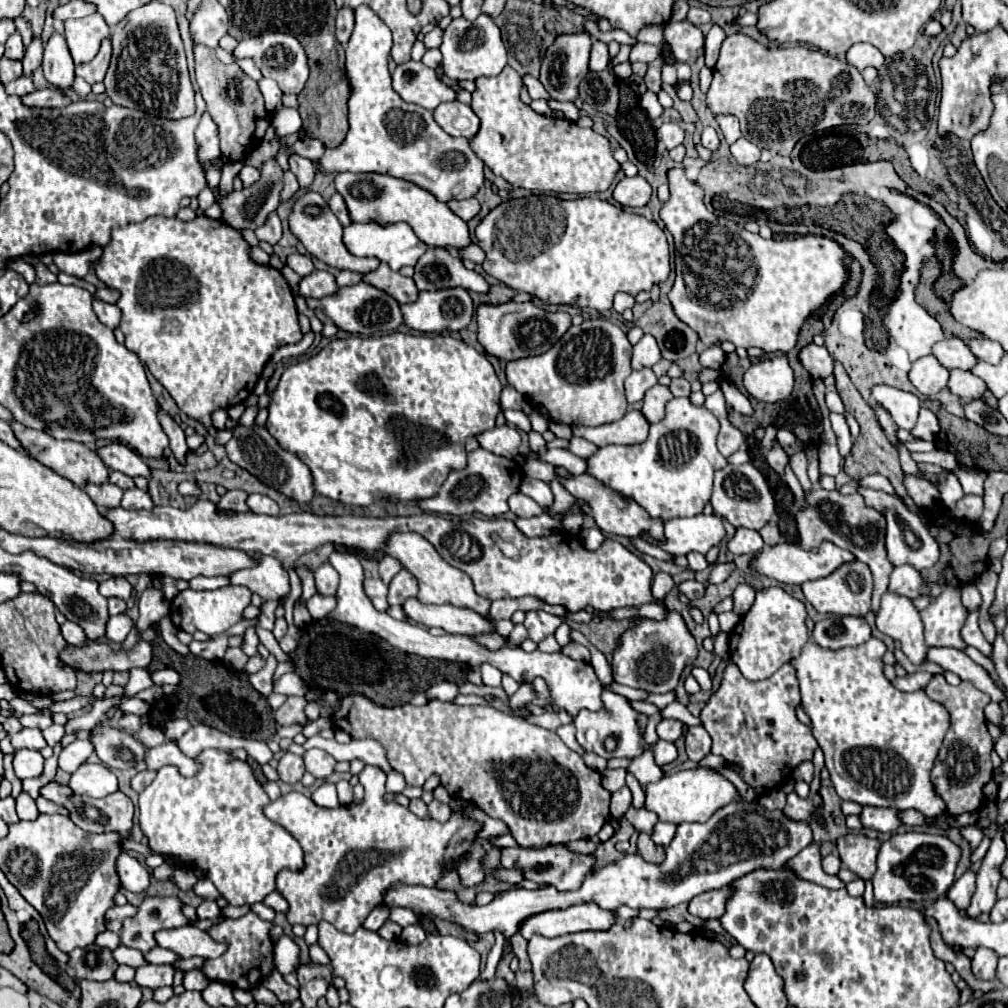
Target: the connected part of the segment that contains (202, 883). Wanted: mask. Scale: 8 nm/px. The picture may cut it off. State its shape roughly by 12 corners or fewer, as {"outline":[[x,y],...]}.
{"outline":[[199,879],[193,885],[193,893],[207,901],[221,899],[209,879]]}

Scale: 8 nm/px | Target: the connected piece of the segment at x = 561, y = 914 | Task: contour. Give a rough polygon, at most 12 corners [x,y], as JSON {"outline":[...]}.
{"outline":[[595,903],[533,915],[521,935],[607,931],[617,913]]}

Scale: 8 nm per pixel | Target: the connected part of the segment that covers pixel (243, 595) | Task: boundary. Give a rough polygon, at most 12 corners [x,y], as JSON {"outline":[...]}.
{"outline":[[247,587],[181,591],[177,629],[225,633],[251,603]]}

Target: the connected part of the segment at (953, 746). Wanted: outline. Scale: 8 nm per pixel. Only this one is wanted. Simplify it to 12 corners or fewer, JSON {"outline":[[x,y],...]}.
{"outline":[[975,685],[929,689],[951,715],[931,769],[953,817],[979,811],[993,739]]}

